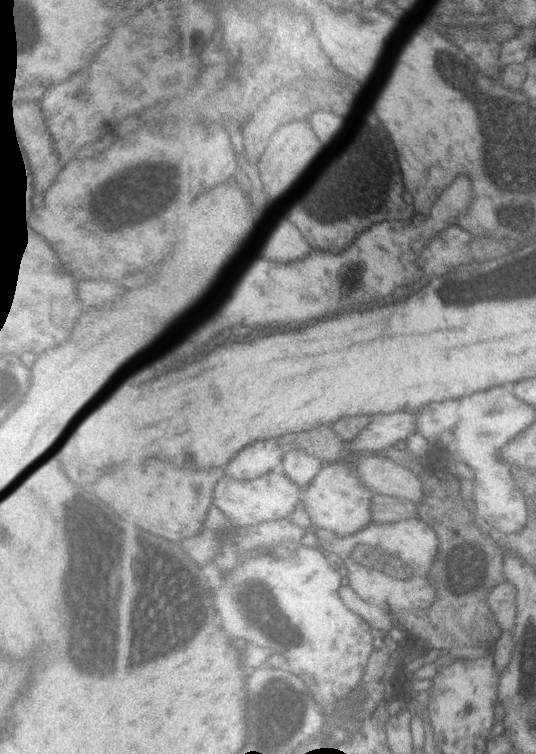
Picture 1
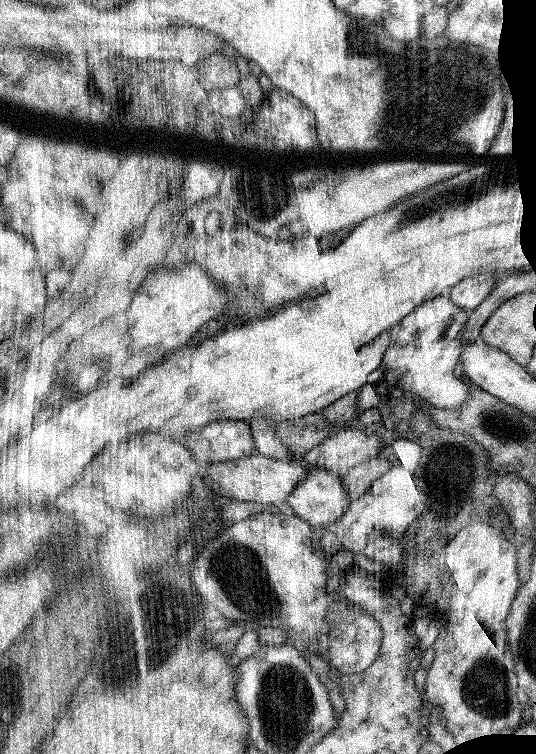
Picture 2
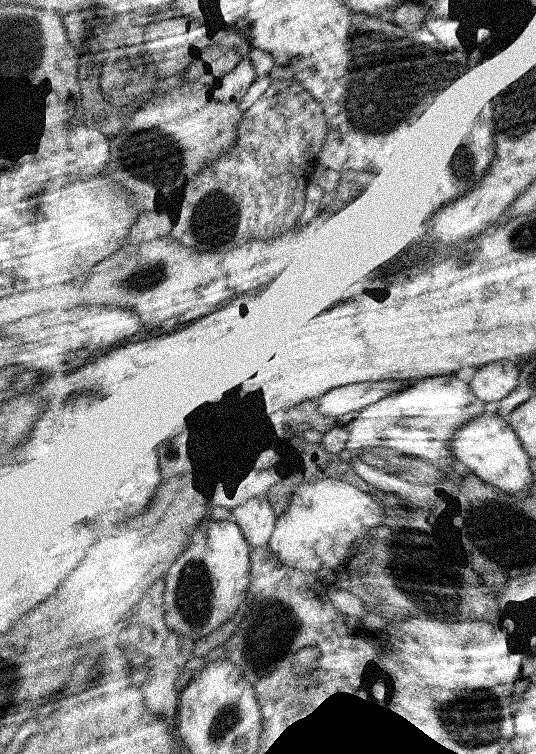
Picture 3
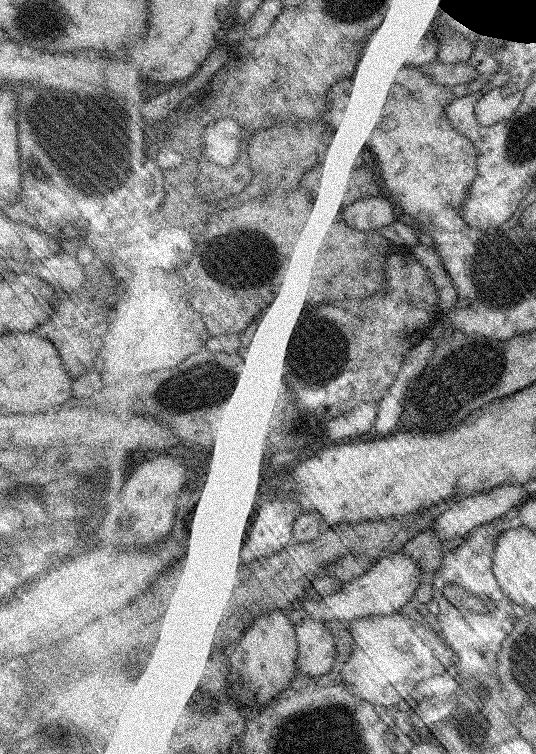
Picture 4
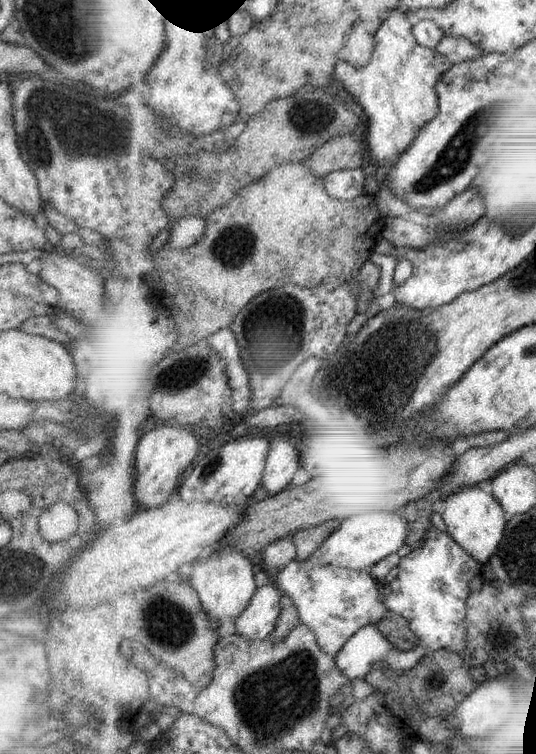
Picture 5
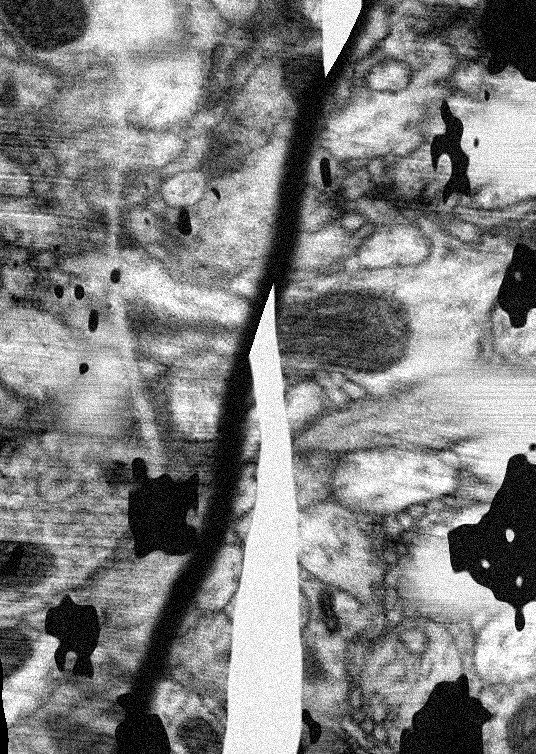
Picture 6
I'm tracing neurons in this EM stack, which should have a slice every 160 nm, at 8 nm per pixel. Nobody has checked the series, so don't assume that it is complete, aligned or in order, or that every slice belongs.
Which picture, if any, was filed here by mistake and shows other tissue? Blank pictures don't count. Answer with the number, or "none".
none

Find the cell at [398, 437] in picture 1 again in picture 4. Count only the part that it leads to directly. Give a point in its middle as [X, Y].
[459, 522]

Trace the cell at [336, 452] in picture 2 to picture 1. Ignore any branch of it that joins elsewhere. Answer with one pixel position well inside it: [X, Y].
[385, 476]

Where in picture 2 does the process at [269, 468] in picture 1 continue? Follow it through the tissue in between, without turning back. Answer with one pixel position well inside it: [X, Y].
[223, 442]

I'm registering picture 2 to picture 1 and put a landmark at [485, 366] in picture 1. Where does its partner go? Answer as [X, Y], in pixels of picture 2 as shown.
[427, 281]

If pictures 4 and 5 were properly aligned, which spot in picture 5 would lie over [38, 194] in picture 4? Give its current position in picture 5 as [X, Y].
[32, 181]

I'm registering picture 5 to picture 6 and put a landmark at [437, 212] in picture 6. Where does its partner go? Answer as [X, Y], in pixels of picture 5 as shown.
[444, 262]

